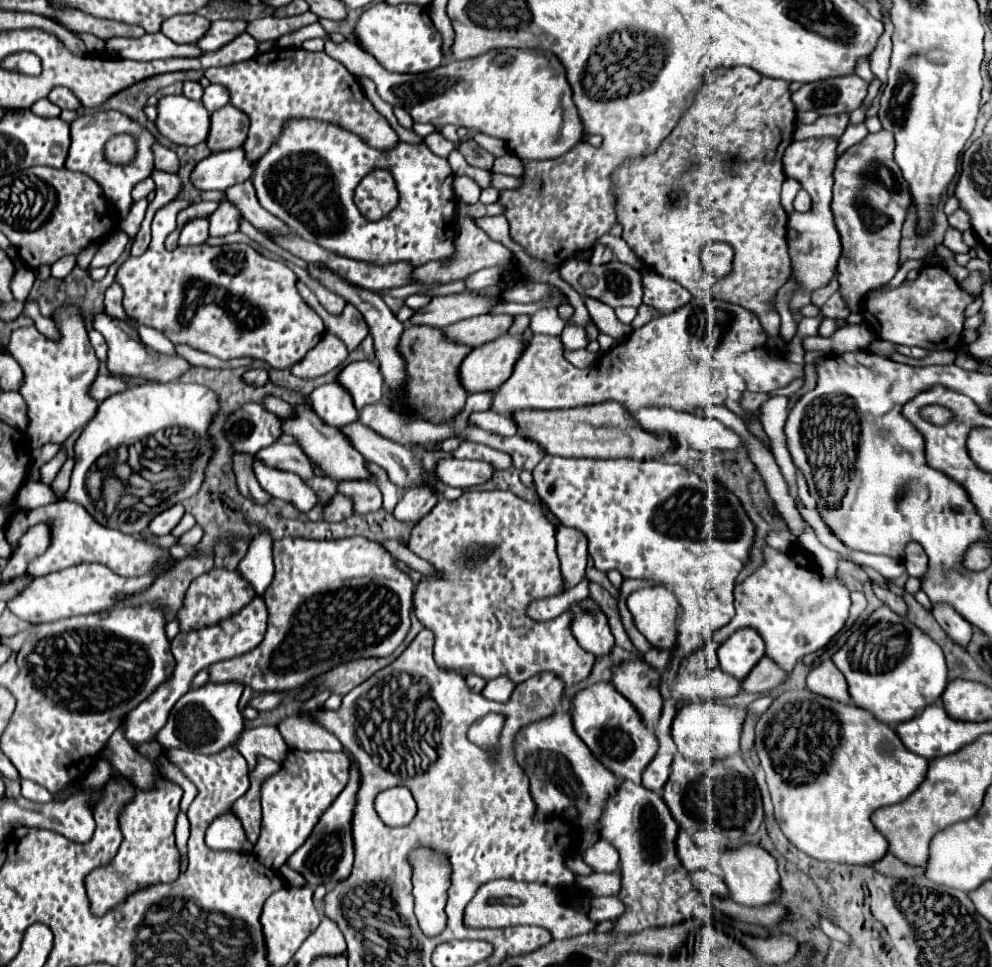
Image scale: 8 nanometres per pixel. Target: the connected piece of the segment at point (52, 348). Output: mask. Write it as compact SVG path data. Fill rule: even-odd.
M60 308L56 326L62 332L60 342L48 340L32 326L16 330L6 348L24 372L24 386L20 388L20 394L28 404L30 424L26 436L32 446L44 446L48 442L62 446L74 430L84 428L94 418L98 408L98 402L90 396L90 386L98 374L98 358L88 342L78 308Z

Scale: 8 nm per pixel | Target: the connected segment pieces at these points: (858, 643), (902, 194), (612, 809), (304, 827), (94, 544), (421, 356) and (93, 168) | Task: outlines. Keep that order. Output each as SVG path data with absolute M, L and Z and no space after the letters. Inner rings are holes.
M888 606L874 610L866 622L850 634L832 660L846 676L854 704L870 710L878 720L888 724L900 724L914 718L926 706L940 700L948 684L946 658L940 646L918 626L912 626L908 618L898 616Z
M880 130L878 134L868 134L860 144L852 146L852 150L848 150L834 168L832 214L842 242L838 282L851 313L859 313L858 304L866 298L866 294L888 284L900 268L900 228L912 200L908 184L892 158L892 150L892 134L888 134L888 130Z
M620 778L616 792L612 794L612 798L608 798L604 806L600 824L602 824L602 838L612 842L612 846L620 852L620 860L622 860L620 900L626 904L626 912L616 920L616 932L630 934L630 932L640 932L654 926L672 926L676 922L696 916L696 908L702 906L704 900L700 890L692 884L690 874L680 868L680 862L676 856L676 844L674 844L678 834L678 824L672 818L668 806L664 804L658 792L652 792L642 784L634 784Z
M288 752L282 770L262 784L262 828L254 852L264 866L278 870L308 840L324 810L348 784L348 768L346 752Z
M60 502L60 504L50 504L46 508L36 508L36 510L24 510L24 508L16 510L8 518L6 528L4 528L6 540L12 546L12 554L18 546L20 536L24 536L24 532L28 532L28 528L32 528L40 522L46 522L50 526L50 546L44 554L36 556L34 562L28 564L26 572L32 578L42 578L52 572L60 572L64 568L84 564L84 562L98 562L98 564L108 566L112 572L116 572L124 578L134 578L134 576L144 576L144 574L152 572L156 562L170 558L168 550L164 550L164 548L158 548L144 540L136 540L134 536L122 534L118 530L104 528L76 502Z
M408 326L400 338L400 352L404 354L406 360L406 370L408 370L408 386L404 400L408 406L408 414L412 408L412 414L416 418L442 424L450 422L462 408L468 398L468 392L460 386L458 378L458 368L460 362L472 352L472 348L464 344L450 342L442 328L432 328L432 326Z
M96 112L94 116L80 116L78 120L74 120L70 124L70 136L72 136L72 144L70 144L70 152L68 152L68 158L66 158L66 168L72 170L72 172L82 172L82 174L88 174L90 178L94 178L106 198L118 208L120 216L124 218L128 212L130 212L130 204L132 204L132 188L142 182L144 178L148 178L152 174L152 168L154 168L154 158L152 158L152 146L158 142L152 132L148 128L144 128L142 124L130 120L128 116L120 114L120 112ZM114 134L132 134L138 142L138 152L136 152L136 160L132 164L128 164L126 168L122 166L114 166L114 164L108 164L104 160L104 142L114 136Z

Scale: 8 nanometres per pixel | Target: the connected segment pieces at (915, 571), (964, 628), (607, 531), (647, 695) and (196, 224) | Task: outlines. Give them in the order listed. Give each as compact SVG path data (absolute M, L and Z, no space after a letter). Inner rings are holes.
M910 542L906 546L906 556L904 556L904 566L908 570L910 576L922 578L928 570L928 556L924 552L924 548L918 542Z
M934 604L932 616L936 618L936 622L944 628L944 632L952 640L960 642L962 646L968 644L968 640L972 636L972 624L968 620L964 620L950 604Z
M544 456L540 460L540 464L534 468L532 474L534 474L534 486L536 486L536 492L538 492L538 498L548 504L548 508L560 520L560 524L584 532L584 536L588 538L588 554L592 556L594 566L600 572L618 570L622 574L622 578L658 580L668 590L672 590L676 594L678 604L680 604L680 608L678 608L680 616L678 616L678 644L674 648L674 654L688 656L690 652L700 650L704 646L704 640L708 636L712 636L716 630L720 630L722 626L726 626L732 620L732 614L734 614L734 584L736 584L738 572L748 562L748 550L750 550L752 540L754 540L754 524L750 522L750 518L746 516L744 508L740 506L740 500L732 492L728 492L724 486L720 486L720 484L708 484L698 474L694 474L694 472L690 472L690 470L678 466L678 464L664 464L660 460L644 460L642 462L642 460L632 460L632 458L616 458L616 460L580 458L580 460L576 460L576 458Z
M634 658L630 662L612 666L612 684L636 706L648 726L658 724L662 712L658 670L650 668L644 660Z
M200 218L200 220L188 222L188 226L182 228L180 238L178 238L178 246L198 246L198 244L204 244L208 238L210 238L208 220Z

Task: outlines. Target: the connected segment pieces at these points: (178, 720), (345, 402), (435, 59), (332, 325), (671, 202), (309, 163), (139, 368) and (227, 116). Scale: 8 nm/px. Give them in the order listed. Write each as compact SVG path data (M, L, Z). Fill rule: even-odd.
M208 682L196 690L188 690L188 694L184 694L184 698L174 704L166 726L158 732L158 744L164 750L182 748L200 754L216 754L226 746L234 746L240 732L244 730L244 718L238 710L238 700L242 692L244 684L240 682Z
M338 382L322 384L310 394L310 404L314 412L330 426L346 426L358 420L352 396Z
M376 4L368 8L356 24L358 44L364 46L390 72L428 72L442 64L442 34L436 30L428 10L416 4Z
M298 282L298 292L314 308L314 312L324 320L326 330L332 332L332 334L336 334L338 338L342 338L342 342L348 346L350 352L366 338L368 324L364 322L364 316L352 304L346 304L346 308L344 308L344 312L340 316L332 316L332 314L328 314L322 308L322 304L318 302L318 298L308 290L306 284Z
M734 66L734 68L718 68L718 70L714 70L704 80L700 90L696 90L696 94L692 98L692 104L682 114L682 118L676 124L676 128L672 130L672 134L668 134L668 138L664 138L664 142L656 148L656 152L652 152L652 154L648 154L644 158L632 158L632 162L626 162L624 166L618 166L616 174L612 174L612 180L616 182L616 220L622 224L622 228L624 228L622 238L632 248L632 252L648 268L652 268L656 274L660 274L664 278L670 278L670 280L678 282L680 286L684 286L694 298L716 298L716 300L724 300L724 302L732 302L732 304L744 306L746 310L756 314L756 318L760 320L760 324L768 332L768 336L778 336L780 316L774 310L772 300L776 298L776 292L782 288L782 284L788 280L788 276L792 274L792 260L790 260L788 242L786 242L788 214L780 206L780 188L782 188L782 182L786 180L784 170L782 170L782 156L784 156L784 150L792 142L792 130L794 130L794 124L796 124L796 108L794 108L794 104L790 100L788 84L790 82L762 76L760 72L756 72L756 70L748 68L748 66ZM712 242L726 242L736 252L734 270L728 274L728 278L724 278L724 280L720 280L716 284L712 284L710 276L702 270L702 260L700 260L702 252L704 252L704 246L712 244Z
M288 118L286 120L286 128L280 132L280 138L276 138L276 142L272 144L272 148L264 154L264 158L260 158L260 164L256 164L254 168L254 176L252 176L252 184L254 184L254 190L256 190L256 198L260 202L262 208L266 208L270 214L274 214L276 218L280 218L294 234L298 234L300 238L308 240L308 242L316 242L318 246L322 246L324 250L332 250L334 254L344 254L346 258L356 258L356 260L364 260L364 262L370 262L370 264L376 264L376 266L388 266L388 264L394 264L394 262L410 262L412 268L418 268L430 260L438 260L438 262L450 262L454 252L456 252L456 208L458 208L458 202L456 202L456 196L454 196L454 190L452 190L452 170L450 170L450 164L446 158L440 158L436 154L432 154L424 144L404 144L404 142L398 142L394 148L390 150L376 150L372 146L368 146L360 136L340 128L338 124L330 124L330 122L322 122L322 120L314 120L314 118ZM374 168L384 168L392 174L394 182L396 182L396 188L398 188L398 194L400 194L400 200L398 200L398 206L388 214L384 216L382 220L378 222L370 222L366 220L356 204L354 204L354 190L356 186L360 184L360 180L372 172Z
M100 312L100 314L94 314L94 322L92 322L92 328L98 330L104 338L106 338L106 344L108 344L106 366L108 370L112 370L112 374L116 376L138 376L138 378L148 378L148 380L158 380L158 382L172 382L172 380L178 380L180 376L184 376L192 364L188 364L182 356L174 354L174 356L166 356L166 354L160 354L156 350L152 350L150 346L142 344L138 334L128 328L126 324L122 324L120 320L108 316L106 312Z
M228 104L216 110L210 116L210 120L212 120L212 128L210 128L206 142L212 152L240 148L246 142L250 118L242 110Z

